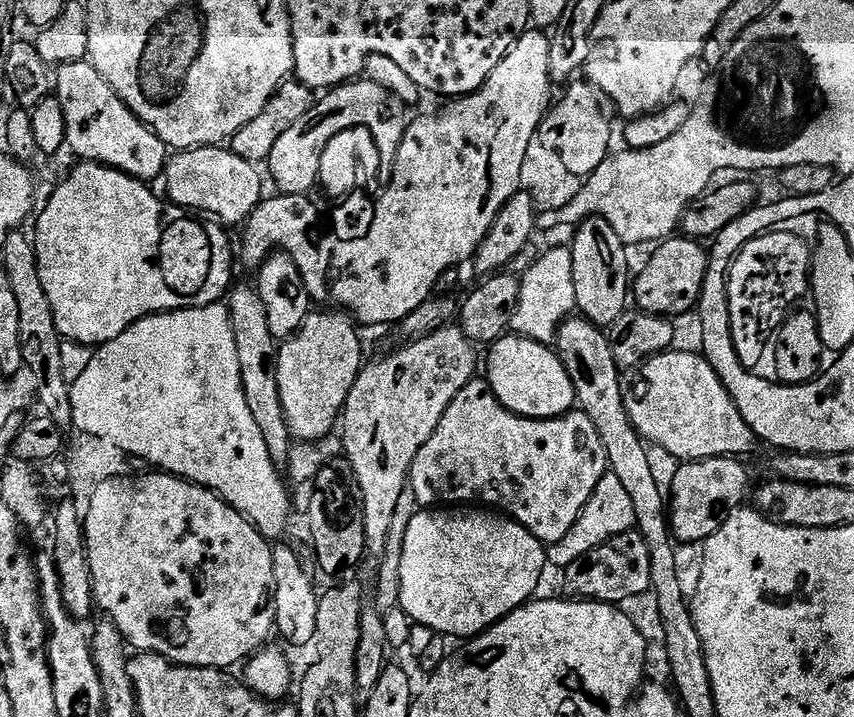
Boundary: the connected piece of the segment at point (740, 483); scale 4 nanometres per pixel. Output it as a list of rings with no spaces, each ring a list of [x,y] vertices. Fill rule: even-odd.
[[[731,456],[710,457],[708,460],[689,460],[681,463],[674,476],[672,491],[670,493],[670,527],[673,537],[681,545],[696,544],[711,538],[726,522],[726,518],[734,509],[745,503],[744,495],[748,492],[748,468],[739,459]]]

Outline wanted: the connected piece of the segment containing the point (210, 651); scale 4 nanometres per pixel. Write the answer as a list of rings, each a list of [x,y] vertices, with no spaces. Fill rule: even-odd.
[[[159,470],[149,471],[149,476],[137,480],[115,478],[102,482],[93,491],[89,510],[82,516],[84,546],[87,549],[89,574],[92,576],[92,599],[95,607],[104,611],[103,615],[115,624],[120,635],[129,645],[136,647],[137,653],[155,652],[174,664],[184,664],[187,668],[231,669],[231,664],[239,665],[260,651],[273,638],[276,626],[275,610],[272,604],[272,583],[274,582],[272,550],[273,545],[260,536],[259,530],[238,510],[229,508],[215,492],[190,484],[178,476],[169,476]]]

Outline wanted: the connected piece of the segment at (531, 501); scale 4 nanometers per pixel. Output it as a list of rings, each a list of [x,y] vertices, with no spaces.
[[[473,378],[450,402],[442,422],[430,434],[426,446],[418,450],[412,463],[410,483],[419,507],[432,510],[437,506],[491,506],[517,520],[545,546],[562,542],[578,522],[586,502],[598,482],[609,472],[606,450],[594,424],[581,410],[550,420],[535,420],[512,413],[500,404],[487,379]]]

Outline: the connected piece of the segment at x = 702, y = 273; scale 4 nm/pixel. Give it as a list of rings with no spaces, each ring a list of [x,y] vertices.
[[[687,238],[676,239],[663,241],[655,249],[657,252],[649,258],[648,265],[637,276],[635,273],[630,296],[641,312],[649,312],[652,316],[677,318],[683,312],[691,313],[697,307],[707,274],[709,253],[703,243]]]

